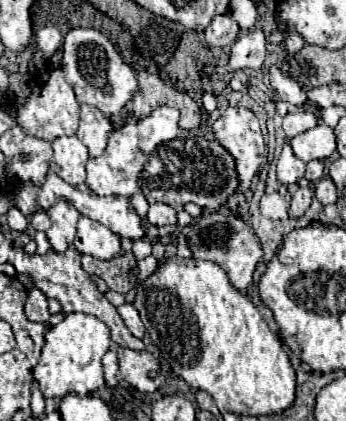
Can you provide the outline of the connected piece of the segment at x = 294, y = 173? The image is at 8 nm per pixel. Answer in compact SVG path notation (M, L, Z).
M286 140L282 154L278 158L278 168L276 168L278 180L282 184L296 184L304 176L304 170L306 170L306 164L302 160L298 160L298 156L294 156L294 152L290 148L290 140Z

